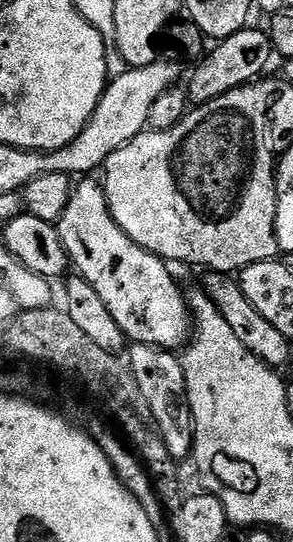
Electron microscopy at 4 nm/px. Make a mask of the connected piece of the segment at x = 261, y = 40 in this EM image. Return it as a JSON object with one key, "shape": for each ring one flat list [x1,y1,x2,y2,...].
{"shape":[[243,28,235,35,216,42,201,60,196,62,194,69,197,70,190,75,189,85,187,84,188,100,194,106,205,105,211,99,219,99,219,95,227,95,227,91,235,91,241,85,248,85,264,74,261,72,268,67,269,60,274,60,274,57,273,44,269,41,268,32,264,28]]}

